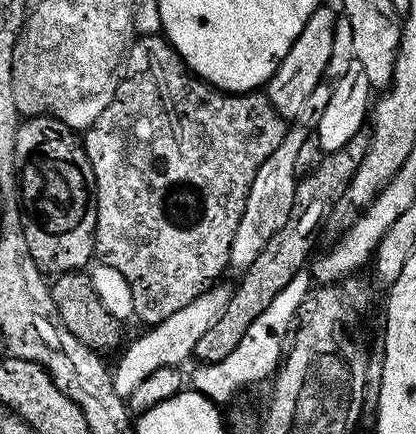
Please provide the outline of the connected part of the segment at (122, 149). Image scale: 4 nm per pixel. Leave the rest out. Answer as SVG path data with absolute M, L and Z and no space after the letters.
M138 36L130 45L121 82L117 84L115 91L115 99L107 103L107 111L103 111L99 119L95 119L93 126L84 130L83 140L87 159L97 180L97 226L93 251L100 264L115 267L115 271L119 271L119 275L127 279L127 287L131 287L133 317L136 320L146 321L144 324L149 327L163 323L163 319L175 315L175 311L187 307L187 303L191 303L199 294L206 292L216 282L213 280L227 269L231 243L235 239L235 227L239 227L239 219L243 215L247 191L255 179L255 171L259 171L267 155L271 155L271 151L275 151L275 147L283 143L286 128L286 118L279 116L275 107L271 107L269 98L264 92L227 93L214 89L208 81L189 71L185 60L173 50L173 46L164 36Z

